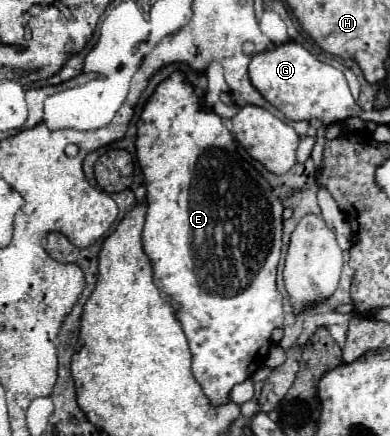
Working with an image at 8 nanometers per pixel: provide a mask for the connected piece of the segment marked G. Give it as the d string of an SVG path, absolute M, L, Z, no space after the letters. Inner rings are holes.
M285 42L275 46L273 50L259 52L251 58L249 64L251 84L261 92L261 96L275 106L287 120L311 120L321 118L323 126L317 130L317 144L311 152L317 168L321 168L323 160L323 144L325 144L325 128L335 120L345 120L349 116L363 116L363 110L355 104L347 80L341 70L319 62L309 50L305 50L297 42ZM303 90L303 92L301 92ZM327 104L327 106L319 106Z

